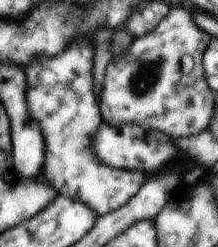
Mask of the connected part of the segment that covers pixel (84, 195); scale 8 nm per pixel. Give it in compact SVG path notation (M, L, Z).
M79 36L57 56L31 60L23 72L27 78L26 111L38 124L45 143L43 178L57 188L59 194L87 204L101 216L127 204L140 191L145 176L141 172L109 168L99 164L97 155L87 154L92 137L103 122L94 93L94 58L91 42Z

